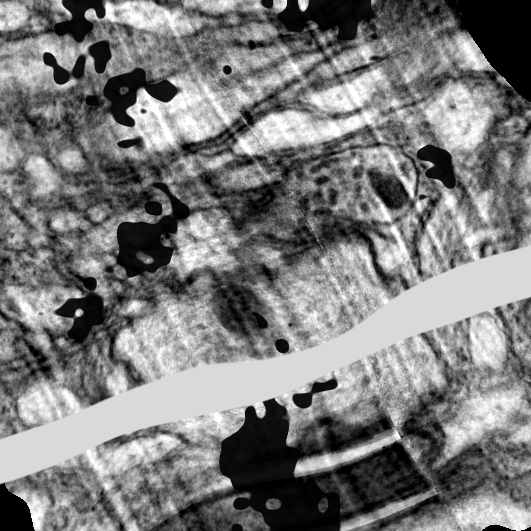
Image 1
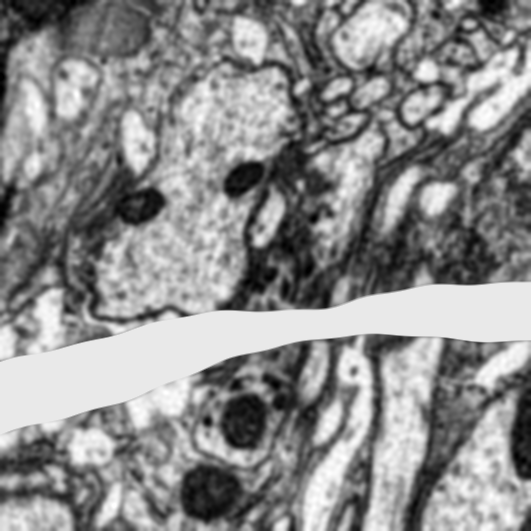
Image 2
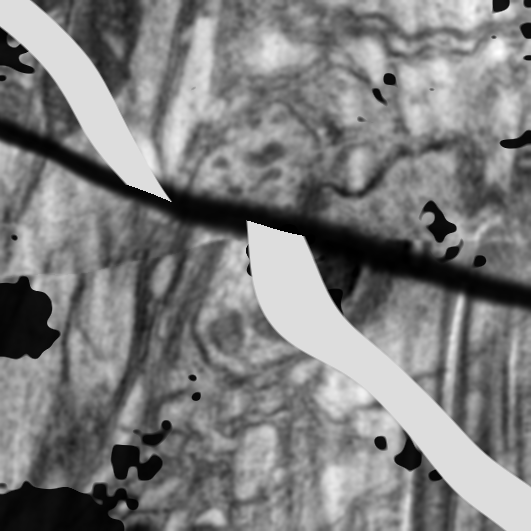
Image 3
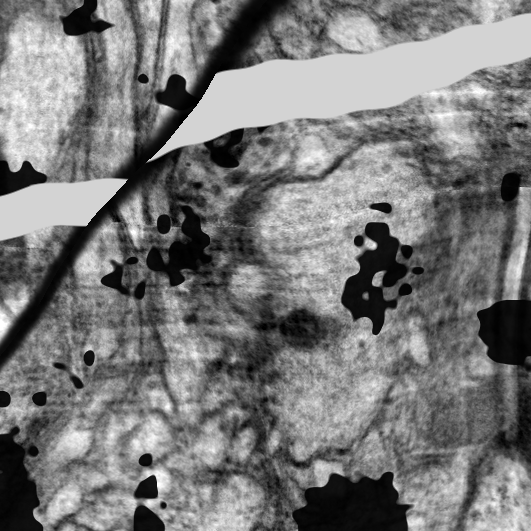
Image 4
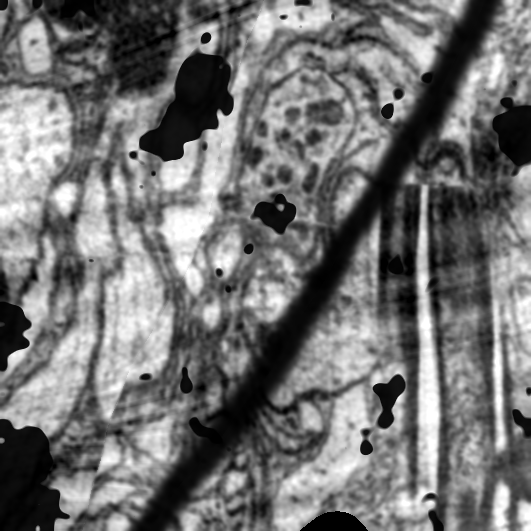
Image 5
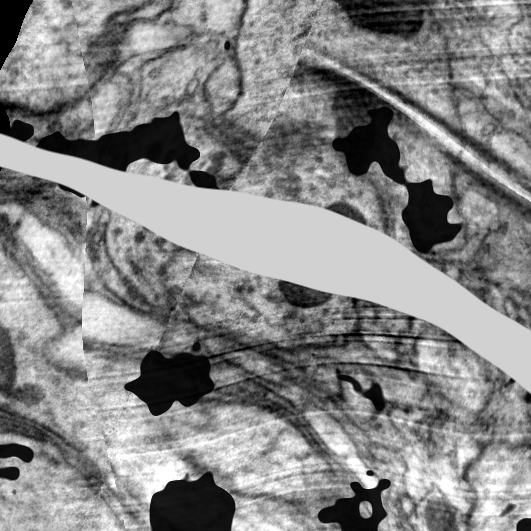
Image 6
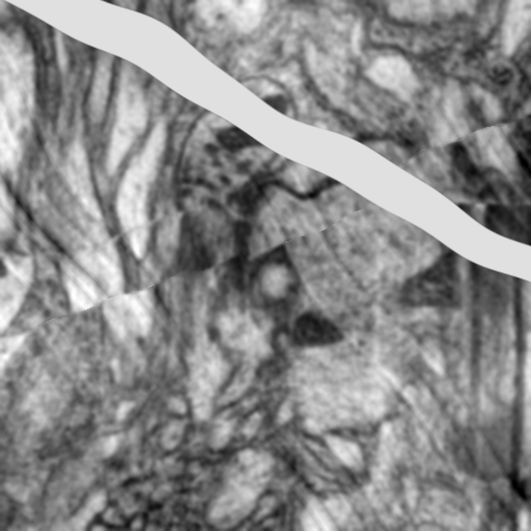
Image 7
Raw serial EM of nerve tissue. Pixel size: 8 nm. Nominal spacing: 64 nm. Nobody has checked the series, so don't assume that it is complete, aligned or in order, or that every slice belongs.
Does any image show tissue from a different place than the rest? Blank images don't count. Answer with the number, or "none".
none

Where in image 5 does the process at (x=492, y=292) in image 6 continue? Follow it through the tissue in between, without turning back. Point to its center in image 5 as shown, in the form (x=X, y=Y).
(x=237, y=480)

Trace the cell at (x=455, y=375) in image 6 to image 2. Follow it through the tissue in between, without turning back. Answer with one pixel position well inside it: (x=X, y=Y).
(x=360, y=38)

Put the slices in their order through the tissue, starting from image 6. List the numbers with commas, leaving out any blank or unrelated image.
6, 3, 5, 1, 7, 4, 2

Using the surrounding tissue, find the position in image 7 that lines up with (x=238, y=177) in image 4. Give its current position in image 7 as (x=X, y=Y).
(x=241, y=169)

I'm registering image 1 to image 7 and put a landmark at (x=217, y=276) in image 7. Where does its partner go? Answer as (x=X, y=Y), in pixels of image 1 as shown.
(x=223, y=204)

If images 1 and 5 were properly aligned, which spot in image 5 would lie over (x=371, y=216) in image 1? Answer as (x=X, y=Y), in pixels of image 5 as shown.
(x=330, y=149)

